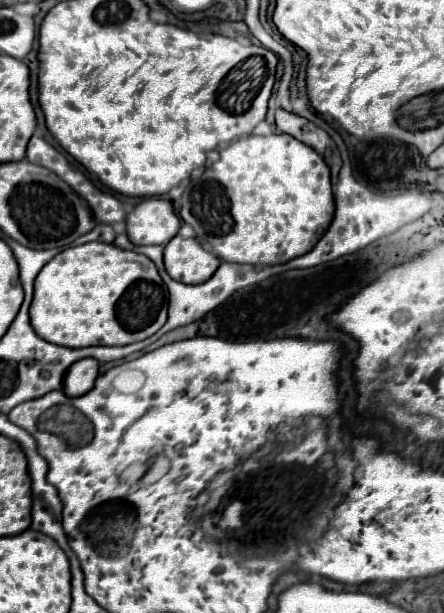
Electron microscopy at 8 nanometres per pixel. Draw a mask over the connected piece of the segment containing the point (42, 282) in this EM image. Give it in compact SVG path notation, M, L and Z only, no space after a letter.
M88 242L54 256L36 276L30 320L36 334L68 348L126 346L150 338L164 326L168 288L156 264L114 244Z

